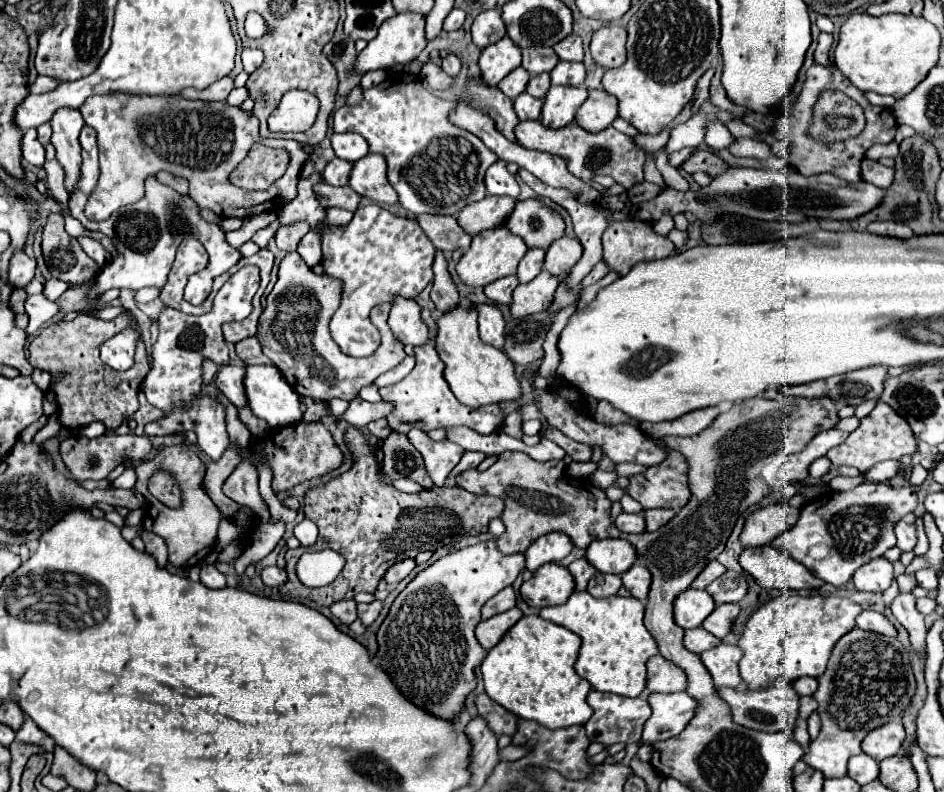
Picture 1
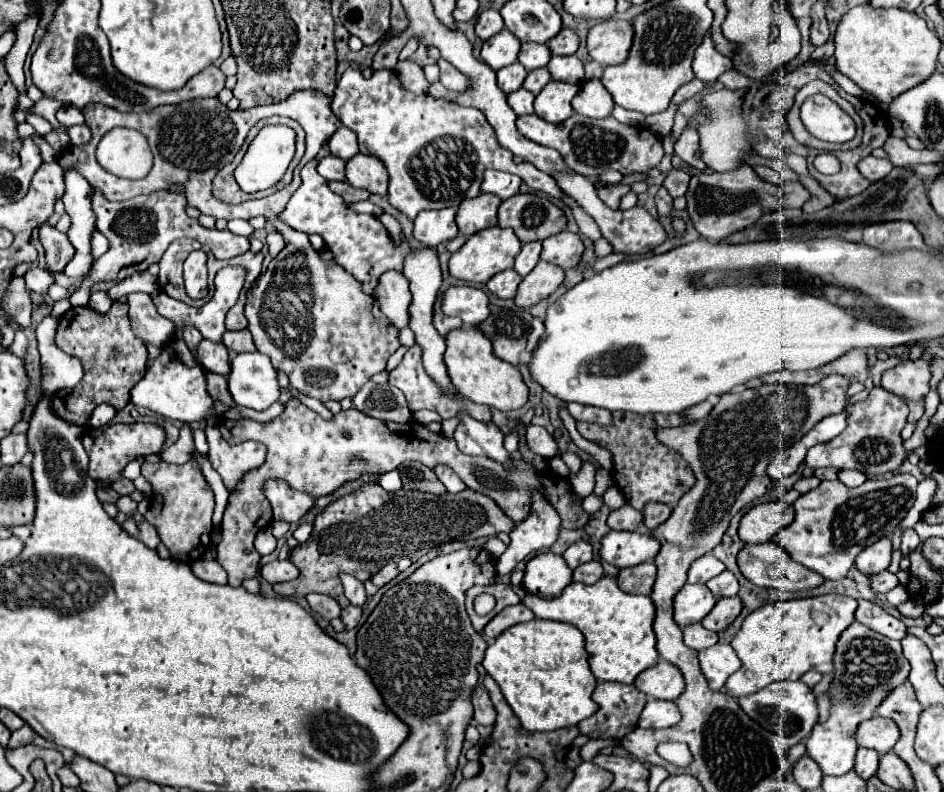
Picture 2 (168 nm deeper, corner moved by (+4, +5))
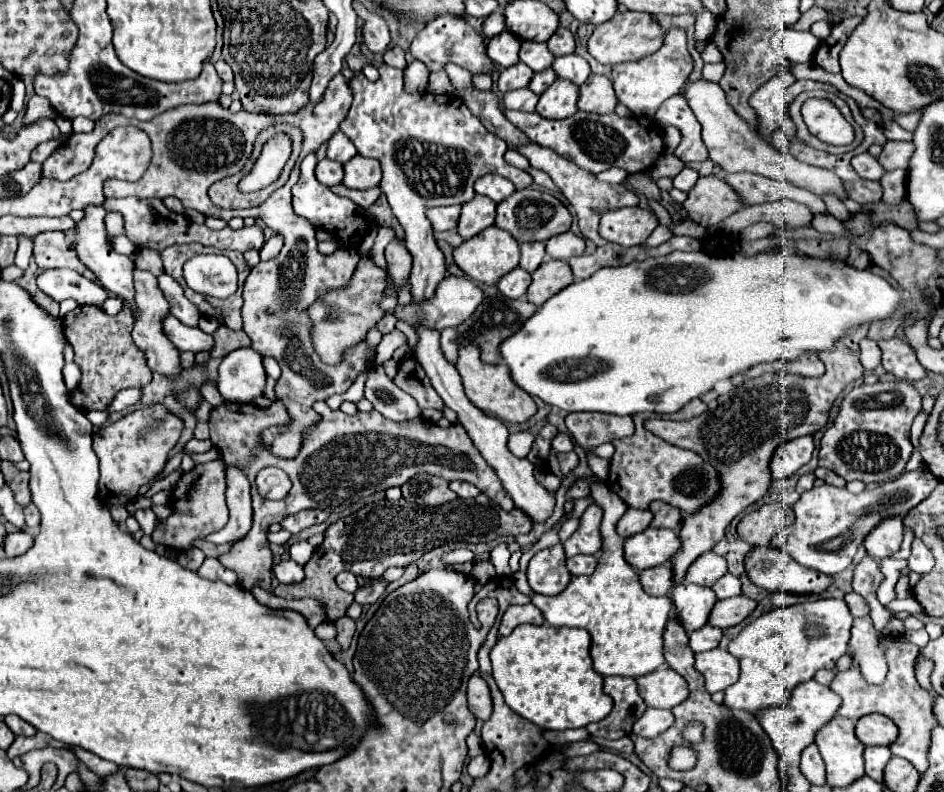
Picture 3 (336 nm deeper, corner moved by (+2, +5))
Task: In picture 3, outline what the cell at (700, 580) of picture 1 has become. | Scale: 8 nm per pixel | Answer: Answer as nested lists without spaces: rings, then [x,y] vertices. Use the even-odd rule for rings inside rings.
[[[706,551],[688,567],[686,581],[694,585],[712,587],[712,583],[716,583],[724,573],[726,573],[726,559],[722,559],[714,551]]]

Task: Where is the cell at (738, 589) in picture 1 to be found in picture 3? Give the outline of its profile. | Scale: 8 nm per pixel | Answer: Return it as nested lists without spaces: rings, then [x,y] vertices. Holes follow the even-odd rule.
[[[726,573],[724,577],[720,577],[714,585],[712,585],[714,593],[718,599],[728,599],[728,597],[736,597],[740,595],[740,581],[738,577],[734,577],[732,573]]]

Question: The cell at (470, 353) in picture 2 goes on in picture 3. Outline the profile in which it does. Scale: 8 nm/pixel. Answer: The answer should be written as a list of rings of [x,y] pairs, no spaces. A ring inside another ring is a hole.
[[[466,345],[460,349],[460,357],[456,369],[462,377],[466,397],[486,415],[496,415],[502,421],[510,423],[524,423],[536,413],[536,403],[526,391],[522,391],[516,383],[512,383],[510,369],[506,365],[486,365],[480,361],[480,351],[474,345]]]

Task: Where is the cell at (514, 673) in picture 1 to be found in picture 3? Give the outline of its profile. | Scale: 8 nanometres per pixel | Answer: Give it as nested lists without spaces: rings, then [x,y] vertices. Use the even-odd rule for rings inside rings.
[[[518,625],[510,637],[500,637],[492,653],[492,677],[504,695],[506,705],[542,729],[564,731],[586,727],[592,721],[604,719],[612,711],[612,699],[604,693],[602,675],[592,667],[590,633],[584,629],[552,627],[552,625]]]

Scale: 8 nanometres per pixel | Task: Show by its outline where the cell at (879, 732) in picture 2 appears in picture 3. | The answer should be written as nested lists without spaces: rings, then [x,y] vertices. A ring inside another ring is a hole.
[[[872,713],[858,719],[856,737],[864,745],[890,745],[898,737],[898,727],[888,717],[880,713]]]

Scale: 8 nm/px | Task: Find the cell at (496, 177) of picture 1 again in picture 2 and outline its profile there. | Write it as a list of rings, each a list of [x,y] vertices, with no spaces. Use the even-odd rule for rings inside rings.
[[[488,169],[484,173],[484,181],[482,181],[482,191],[484,193],[494,193],[500,199],[508,199],[512,195],[518,193],[522,179],[518,175],[512,173],[504,173],[504,171],[496,171],[496,169]]]

